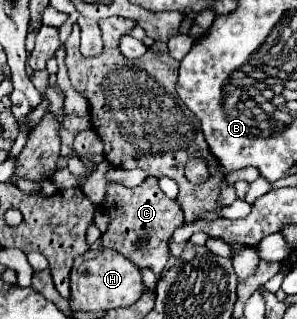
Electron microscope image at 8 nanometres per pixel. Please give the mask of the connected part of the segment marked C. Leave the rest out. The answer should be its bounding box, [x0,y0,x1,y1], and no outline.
[101,178,183,276]

